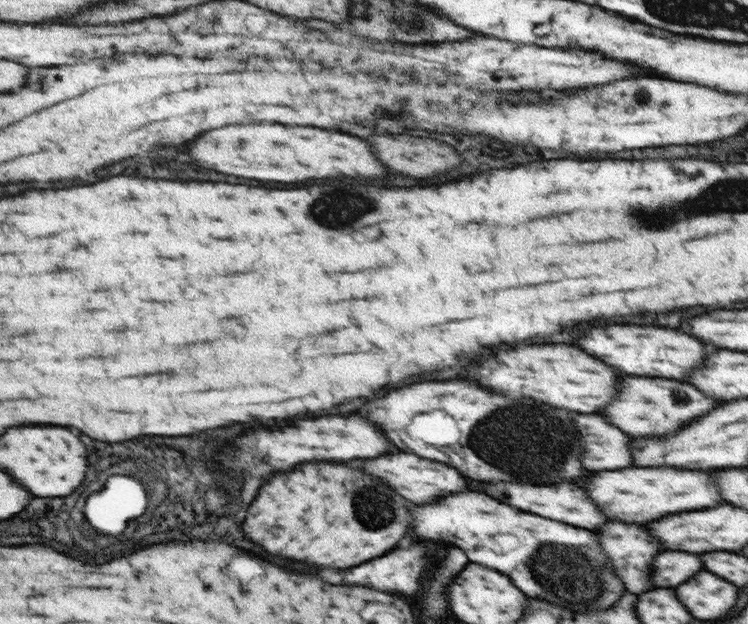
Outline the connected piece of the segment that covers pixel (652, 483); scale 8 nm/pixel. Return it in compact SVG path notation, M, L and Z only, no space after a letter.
M651 466L595 472L593 476L585 478L583 488L589 488L589 492L597 496L597 504L609 512L609 520L623 522L649 522L677 512L713 508L721 502L711 470L673 470L665 466Z

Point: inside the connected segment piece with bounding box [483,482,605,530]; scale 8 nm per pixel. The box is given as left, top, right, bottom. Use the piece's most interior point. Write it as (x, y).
(565, 502)

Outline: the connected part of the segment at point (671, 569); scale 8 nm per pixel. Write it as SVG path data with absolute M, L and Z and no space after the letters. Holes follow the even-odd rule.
M661 552L653 562L653 584L673 588L703 570L701 560L689 552ZM661 582L661 584L659 584Z

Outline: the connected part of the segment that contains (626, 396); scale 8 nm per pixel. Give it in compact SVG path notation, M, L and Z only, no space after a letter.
M631 378L625 380L625 388L621 388L621 396L601 412L601 416L609 416L617 428L625 428L629 436L633 438L657 438L657 436L671 436L679 432L683 426L687 426L691 420L699 418L701 414L705 416L713 408L721 406L721 400L709 398L701 394L697 388L685 382L675 382L675 380L665 380L665 378Z

